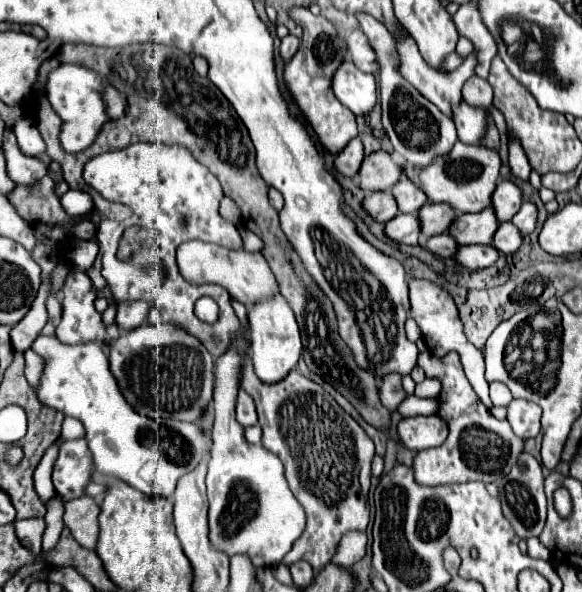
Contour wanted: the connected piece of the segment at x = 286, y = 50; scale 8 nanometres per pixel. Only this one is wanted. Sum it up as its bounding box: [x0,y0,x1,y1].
[279,34,299,62]

